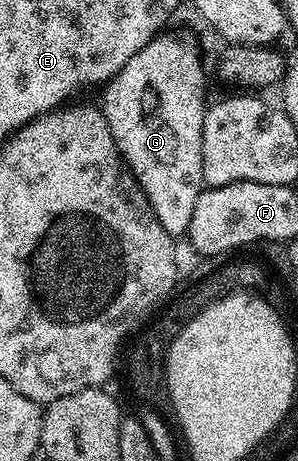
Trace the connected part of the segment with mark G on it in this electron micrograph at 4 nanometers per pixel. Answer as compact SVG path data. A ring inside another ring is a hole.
M165 35L154 36L153 41L139 49L131 62L127 62L127 66L123 66L123 70L119 70L119 74L115 74L104 85L105 93L101 96L99 107L105 113L107 126L111 126L111 134L124 163L137 179L137 185L144 190L159 222L163 222L163 230L179 238L188 231L193 203L203 191L201 135L207 99L205 100L205 72L201 69L201 56L197 53L196 46L189 40Z

